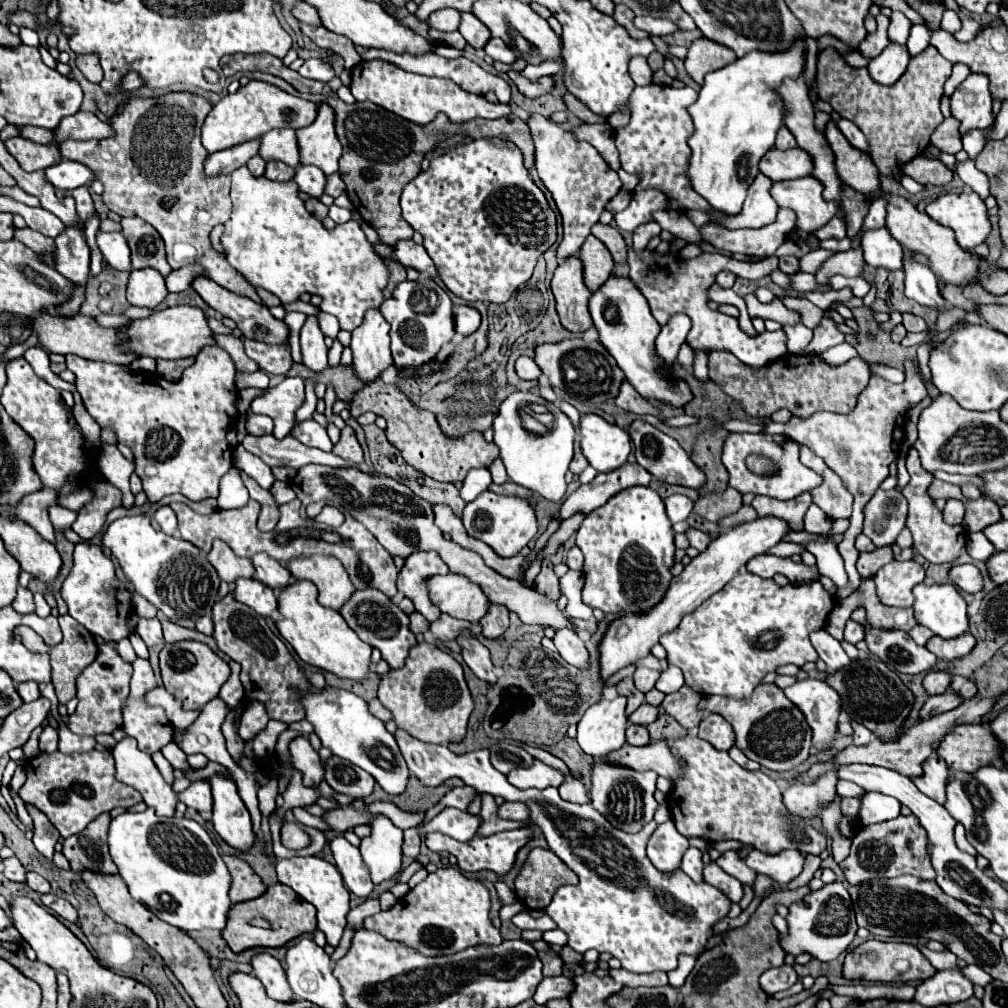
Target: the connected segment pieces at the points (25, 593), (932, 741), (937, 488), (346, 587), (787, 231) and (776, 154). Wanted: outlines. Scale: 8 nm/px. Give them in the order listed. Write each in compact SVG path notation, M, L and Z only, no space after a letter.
M19 587L17 597L15 597L15 601L13 601L11 605L13 605L19 613L31 613L31 611L35 611L33 595L31 595L31 591L29 591L29 589L23 589L23 587Z
M967 699L963 701L959 707L955 707L953 711L947 711L947 713L939 713L931 719L923 719L919 721L917 725L905 729L895 741L883 741L883 739L875 739L867 745L861 745L861 747L855 747L855 745L849 745L847 749L843 749L837 757L837 761L843 765L843 763L867 763L867 765L881 765L881 767L887 767L887 769L893 769L901 775L921 775L921 763L931 757L931 753L939 747L939 741L951 733L951 729L963 725L963 723L973 723L977 721L979 717L987 715L989 709L993 707L995 699Z
M933 479L933 483L929 485L929 497L931 499L939 499L939 497L955 497L955 499L961 499L963 501L963 495L961 495L961 489L955 487L955 485L949 485L949 483L943 483L939 479Z
M297 557L287 563L287 569L295 579L307 579L315 583L319 589L319 603L335 611L339 611L343 601L347 601L347 597L351 597L355 591L347 571L343 565L339 565L339 561L335 561L335 557Z
M783 207L779 209L777 219L763 229L727 229L715 221L707 221L703 227L699 227L701 237L715 249L759 257L773 257L789 235L795 233L795 229L795 211Z
M801 147L787 151L771 149L759 161L759 171L765 173L771 181L789 181L807 177L813 173L813 157Z

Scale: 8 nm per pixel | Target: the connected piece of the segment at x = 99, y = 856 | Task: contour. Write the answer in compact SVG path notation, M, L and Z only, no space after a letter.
M101 813L83 833L71 835L63 841L63 855L69 859L71 869L95 869L97 873L117 873L115 863L107 849L107 829L111 815Z

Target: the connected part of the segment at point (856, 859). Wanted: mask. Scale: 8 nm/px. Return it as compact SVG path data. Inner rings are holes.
M899 815L897 819L883 821L859 831L853 837L851 853L845 857L839 867L845 873L845 879L851 885L859 885L863 881L879 879L879 877L899 877L899 875L915 875L919 879L935 879L935 871L931 867L931 859L927 855L927 831L919 823L915 815ZM911 843L911 847L907 847Z

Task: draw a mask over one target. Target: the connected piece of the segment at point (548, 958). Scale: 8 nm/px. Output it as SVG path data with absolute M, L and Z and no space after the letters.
M539 953L543 961L543 976L562 975L563 961L557 953Z

